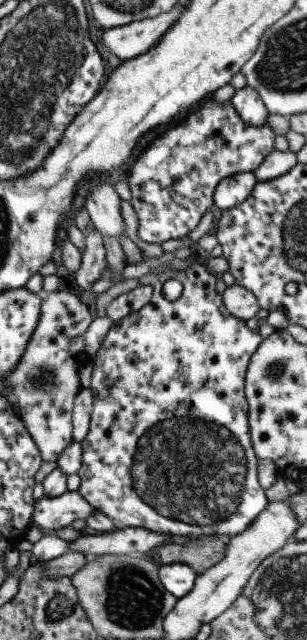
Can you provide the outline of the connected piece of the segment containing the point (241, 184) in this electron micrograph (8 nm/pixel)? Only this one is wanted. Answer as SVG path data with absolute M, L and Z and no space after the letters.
M239 173L224 178L212 194L212 203L222 211L231 209L247 199L257 181L253 173Z

